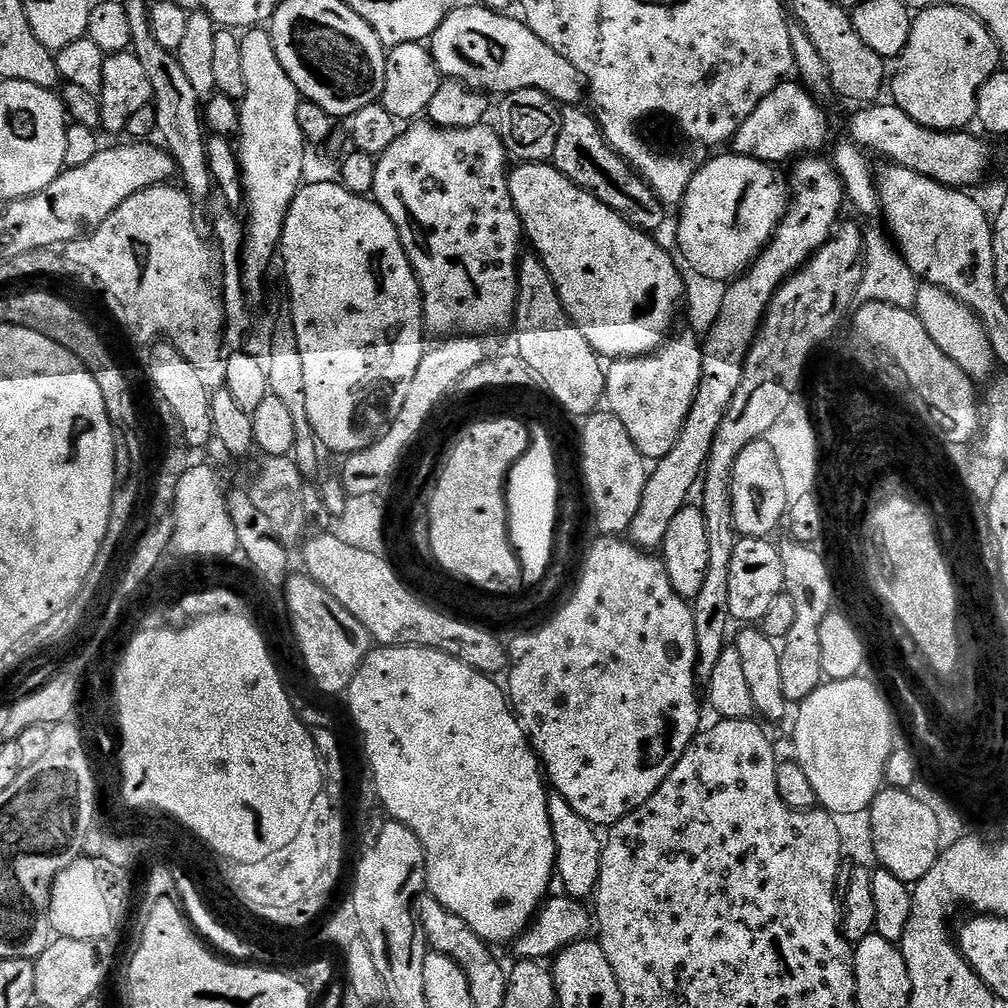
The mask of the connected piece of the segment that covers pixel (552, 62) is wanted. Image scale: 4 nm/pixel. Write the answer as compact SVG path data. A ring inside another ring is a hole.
M476 4L469 8L453 7L430 38L432 63L441 77L458 80L481 94L507 94L533 88L545 92L557 105L579 105L586 96L584 76L558 50L550 50L523 19L504 15L508 14L487 6L479 8Z

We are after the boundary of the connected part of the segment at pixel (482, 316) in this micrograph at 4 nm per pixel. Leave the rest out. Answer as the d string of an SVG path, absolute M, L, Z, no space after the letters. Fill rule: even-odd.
M422 122L409 123L405 127L408 129L405 132L403 129L397 135L396 141L377 159L371 195L380 208L386 210L386 214L390 214L390 222L394 222L402 246L408 255L408 261L412 263L412 269L416 272L416 279L420 282L420 294L424 297L425 325L441 324L448 331L445 333L465 336L496 332L511 322L512 311L518 308L518 261L522 255L522 249L520 249L522 225L518 210L510 198L510 186L508 185L510 171L508 149L504 147L504 141L500 139L499 131L495 127L487 128L487 123L484 122L469 128L440 128L431 122L420 123Z

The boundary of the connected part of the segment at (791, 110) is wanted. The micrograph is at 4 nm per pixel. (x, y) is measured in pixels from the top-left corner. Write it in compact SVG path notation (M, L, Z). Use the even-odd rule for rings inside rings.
M799 82L780 84L742 122L730 141L730 148L737 156L749 156L766 164L780 166L783 160L795 161L805 154L816 154L828 140L828 116L823 112L821 101L816 100Z

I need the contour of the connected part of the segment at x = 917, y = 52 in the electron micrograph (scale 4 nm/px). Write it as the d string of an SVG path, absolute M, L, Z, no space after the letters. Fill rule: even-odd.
M938 6L926 8L915 13L910 30L910 38L906 42L904 52L898 57L900 64L896 68L896 77L891 77L892 96L896 107L901 108L906 115L914 118L935 132L954 132L969 127L968 123L976 120L976 98L979 88L987 82L1001 67L1002 53L984 25L976 16L971 16L965 8Z

